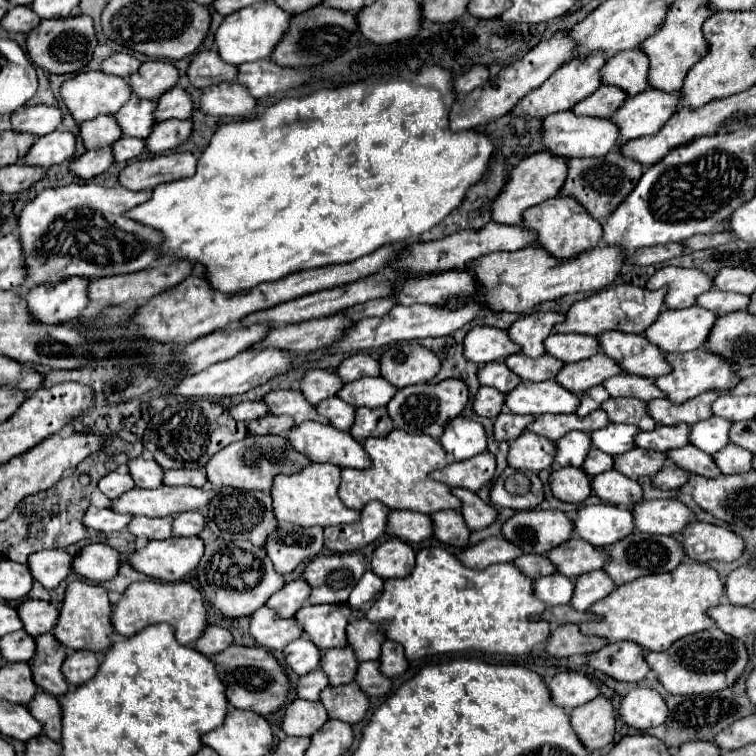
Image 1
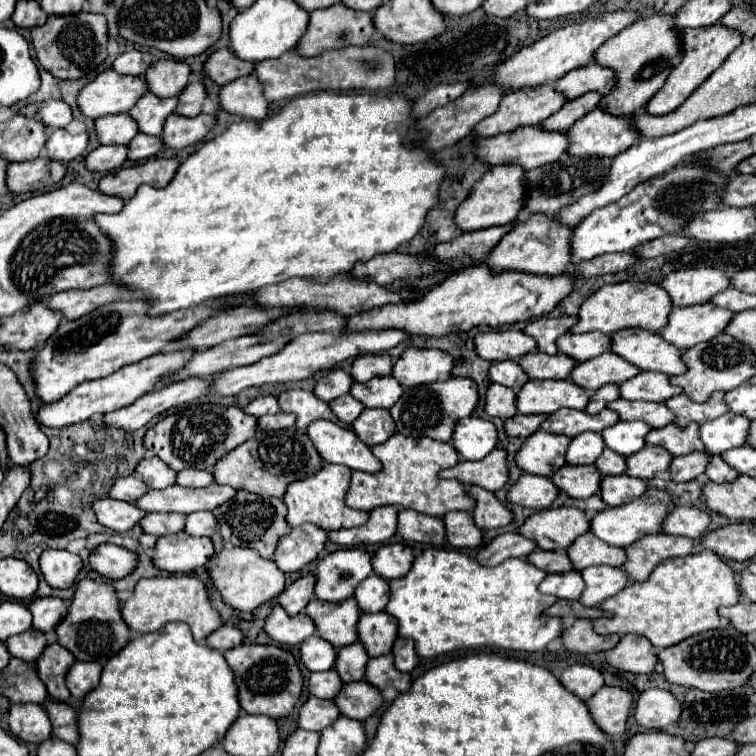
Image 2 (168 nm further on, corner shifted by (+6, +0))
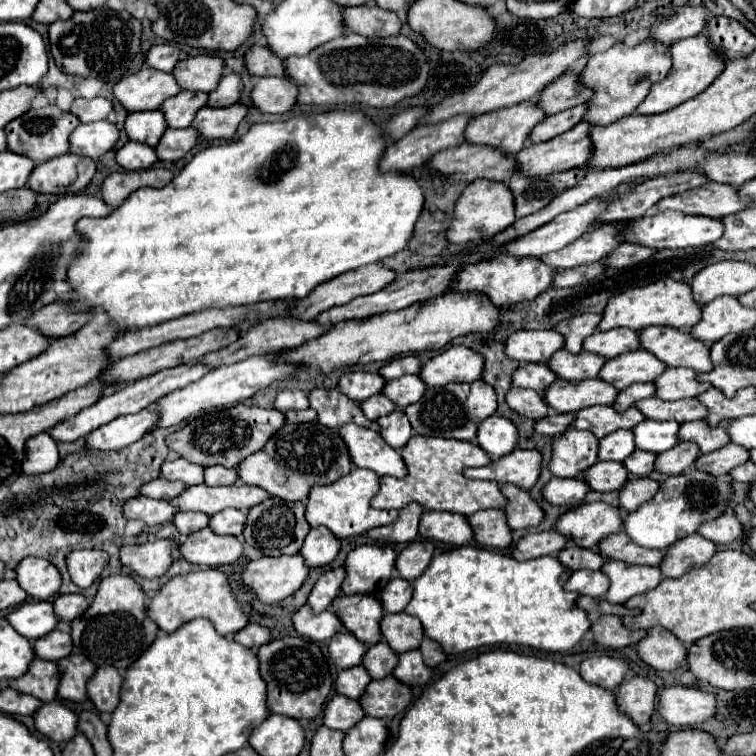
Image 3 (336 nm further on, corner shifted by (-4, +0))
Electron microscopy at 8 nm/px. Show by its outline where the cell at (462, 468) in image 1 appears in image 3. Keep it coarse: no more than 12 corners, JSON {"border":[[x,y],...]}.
{"border":[[514,449],[486,467],[466,469],[470,479],[532,489],[542,453]]}

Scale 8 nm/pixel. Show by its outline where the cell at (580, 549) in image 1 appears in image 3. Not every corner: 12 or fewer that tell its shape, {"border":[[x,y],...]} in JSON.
{"border":[[624,531],[600,541],[608,559],[660,565],[664,553],[632,545]]}

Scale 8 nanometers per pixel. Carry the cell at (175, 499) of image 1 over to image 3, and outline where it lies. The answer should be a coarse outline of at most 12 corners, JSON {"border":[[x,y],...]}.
{"border":[[244,483],[188,487],[172,505],[212,515],[248,511],[270,495]]}

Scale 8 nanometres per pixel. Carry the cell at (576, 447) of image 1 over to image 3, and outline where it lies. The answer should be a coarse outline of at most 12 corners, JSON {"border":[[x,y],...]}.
{"border":[[632,431],[600,439],[600,461],[624,461],[634,451]]}

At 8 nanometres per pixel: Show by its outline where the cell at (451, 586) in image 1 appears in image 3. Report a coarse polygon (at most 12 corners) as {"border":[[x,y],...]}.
{"border":[[484,547],[436,555],[406,613],[450,655],[572,649],[572,569]]}

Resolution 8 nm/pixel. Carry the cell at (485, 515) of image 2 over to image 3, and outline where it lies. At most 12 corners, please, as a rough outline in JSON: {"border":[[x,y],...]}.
{"border":[[502,485],[512,529],[542,523],[544,509],[528,491]]}

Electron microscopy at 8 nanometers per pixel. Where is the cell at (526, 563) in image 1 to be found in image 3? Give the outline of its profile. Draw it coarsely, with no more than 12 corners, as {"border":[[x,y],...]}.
{"border":[[568,545],[558,559],[570,569],[600,569],[604,555],[596,549]]}

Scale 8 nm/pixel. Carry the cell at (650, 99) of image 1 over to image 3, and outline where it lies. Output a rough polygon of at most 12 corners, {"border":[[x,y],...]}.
{"border":[[590,123],[516,153],[522,175],[584,167]]}

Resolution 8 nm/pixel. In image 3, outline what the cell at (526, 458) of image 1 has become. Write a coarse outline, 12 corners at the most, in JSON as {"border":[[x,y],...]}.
{"border":[[570,427],[554,441],[550,471],[578,477],[598,461],[598,437]]}

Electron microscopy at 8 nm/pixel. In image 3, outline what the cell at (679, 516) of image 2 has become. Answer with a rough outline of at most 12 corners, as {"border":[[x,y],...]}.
{"border":[[734,513],[720,515],[700,527],[714,543],[742,537],[742,523]]}

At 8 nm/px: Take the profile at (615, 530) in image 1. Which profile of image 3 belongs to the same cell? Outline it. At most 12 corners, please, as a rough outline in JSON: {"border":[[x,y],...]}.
{"border":[[670,476],[624,517],[634,543],[664,551],[724,515],[732,479]]}

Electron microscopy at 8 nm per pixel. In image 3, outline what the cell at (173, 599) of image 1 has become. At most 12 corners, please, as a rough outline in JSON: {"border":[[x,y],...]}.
{"border":[[218,569],[170,579],[148,617],[166,633],[206,617],[222,635],[248,617]]}

